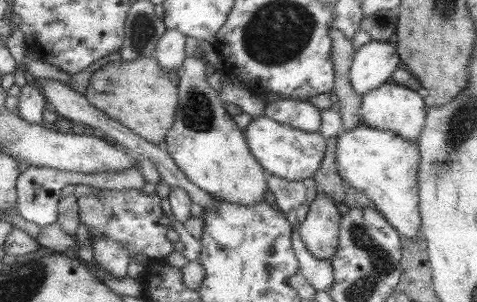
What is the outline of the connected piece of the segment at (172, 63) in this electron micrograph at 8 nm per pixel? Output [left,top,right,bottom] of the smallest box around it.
[154,27,187,71]

